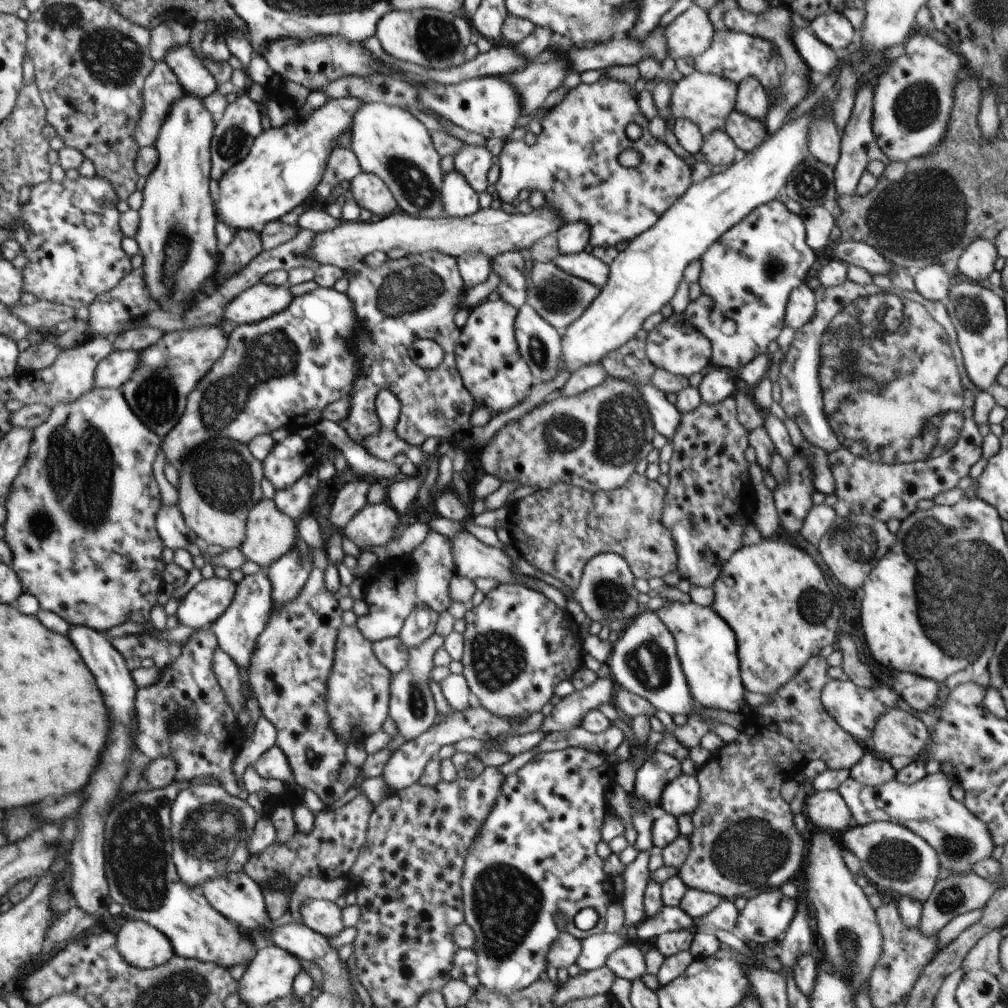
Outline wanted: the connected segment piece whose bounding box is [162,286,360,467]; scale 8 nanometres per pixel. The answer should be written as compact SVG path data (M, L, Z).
M316 286L312 292L295 296L284 312L273 314L256 324L238 325L228 335L228 348L212 370L196 384L186 401L184 414L174 430L163 439L166 462L179 467L188 452L202 446L208 438L226 436L240 444L250 444L256 436L272 434L286 428L292 433L314 427L322 418L324 408L344 396L350 396L354 380L360 372L360 360L352 354L352 338L358 320L350 298L332 288Z

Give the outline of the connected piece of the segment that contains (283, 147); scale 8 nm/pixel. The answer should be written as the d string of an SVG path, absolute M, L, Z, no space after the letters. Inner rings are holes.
M354 97L329 99L312 114L303 114L296 124L268 128L252 144L246 159L218 180L219 200L216 212L232 230L262 232L268 222L279 220L300 206L322 182L330 152L338 147L338 138L352 126L362 102Z

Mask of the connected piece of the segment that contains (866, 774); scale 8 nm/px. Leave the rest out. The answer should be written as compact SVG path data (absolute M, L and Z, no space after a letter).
M866 749L864 756L849 769L850 777L864 786L878 786L892 782L896 771L890 765L889 760L876 758L872 750Z

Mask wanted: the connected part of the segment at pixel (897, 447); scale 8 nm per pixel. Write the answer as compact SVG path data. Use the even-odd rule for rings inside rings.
M848 279L832 288L821 285L815 290L815 298L814 316L795 332L780 363L781 407L787 418L796 422L806 440L828 454L837 497L833 507L838 517L868 513L885 523L891 518L903 521L917 509L920 500L933 499L946 490L958 487L958 482L982 458L983 437L974 422L973 413L975 398L981 390L974 386L964 368L956 328L948 316L945 303L926 300L916 289L902 294L897 291L886 292L874 283L860 286ZM850 342L856 342L854 346L862 352L860 356L871 362L868 368L864 366L862 370L862 360L857 360L856 352L853 355L850 353ZM897 361L900 364L898 370L908 368L904 364L910 364L910 374L898 372L898 379L894 380L897 377L892 366ZM888 382L889 390L891 387L889 395L883 387L880 390L880 384Z

